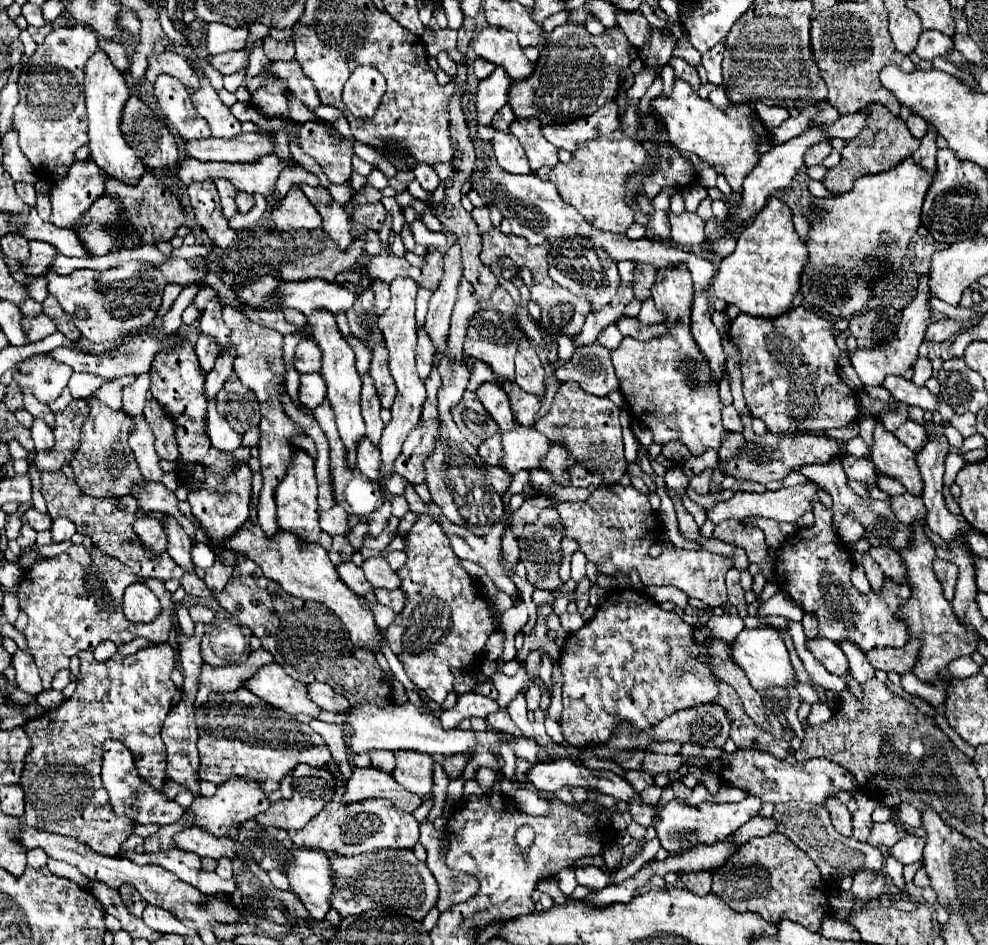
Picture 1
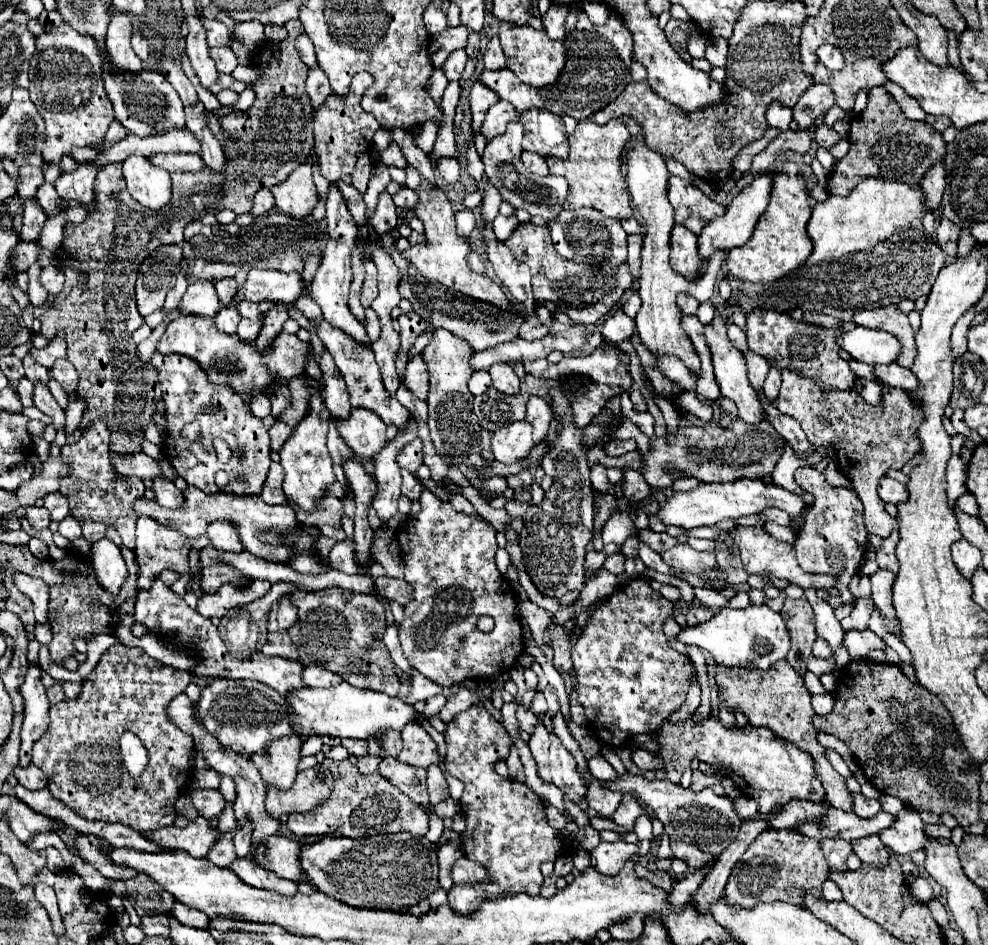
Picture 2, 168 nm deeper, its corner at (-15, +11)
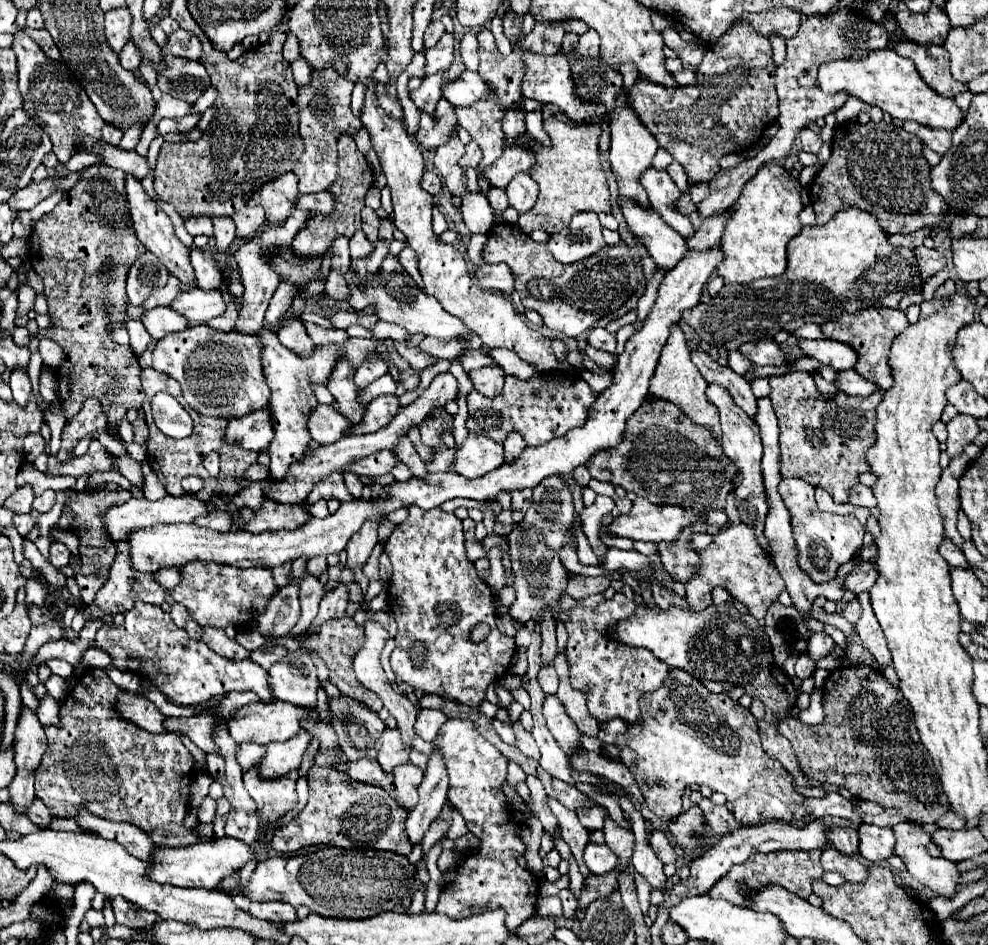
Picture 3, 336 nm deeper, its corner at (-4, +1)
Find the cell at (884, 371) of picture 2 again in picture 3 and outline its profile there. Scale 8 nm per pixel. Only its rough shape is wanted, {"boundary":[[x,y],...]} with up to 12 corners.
{"boundary":[[841,370],[837,388],[851,396],[867,396],[877,386],[855,370]]}

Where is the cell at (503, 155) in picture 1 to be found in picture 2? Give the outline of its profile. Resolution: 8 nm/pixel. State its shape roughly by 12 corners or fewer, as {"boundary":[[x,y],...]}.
{"boundary":[[524,150],[522,162],[526,170],[548,174],[546,158]]}

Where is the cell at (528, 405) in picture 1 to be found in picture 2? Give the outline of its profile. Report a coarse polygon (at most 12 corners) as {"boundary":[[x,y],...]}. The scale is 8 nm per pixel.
{"boundary":[[530,396],[526,420],[534,426],[534,442],[546,438],[550,404]]}

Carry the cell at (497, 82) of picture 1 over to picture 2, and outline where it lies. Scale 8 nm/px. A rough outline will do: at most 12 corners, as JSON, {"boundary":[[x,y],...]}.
{"boundary":[[484,84],[470,88],[472,130],[478,132],[488,108],[500,102]]}

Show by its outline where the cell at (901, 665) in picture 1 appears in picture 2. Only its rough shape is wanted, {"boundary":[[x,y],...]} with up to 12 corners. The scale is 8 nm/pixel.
{"boundary":[[872,630],[846,632],[852,658],[870,650],[886,650],[884,640]]}

